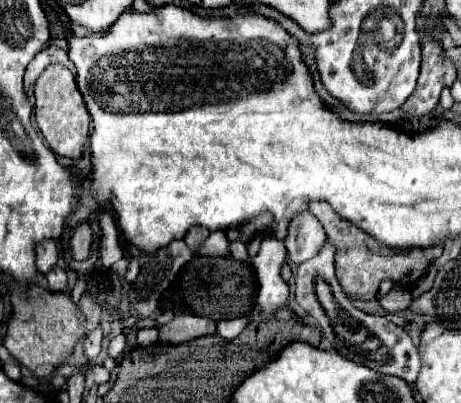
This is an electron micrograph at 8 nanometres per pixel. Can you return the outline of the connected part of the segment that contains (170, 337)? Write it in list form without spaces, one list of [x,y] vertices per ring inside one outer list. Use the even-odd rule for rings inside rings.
[[[177,315],[171,323],[159,327],[159,339],[163,343],[185,343],[203,335],[217,333],[217,323],[197,315]]]

